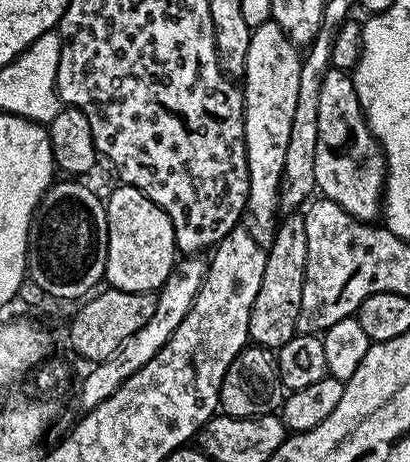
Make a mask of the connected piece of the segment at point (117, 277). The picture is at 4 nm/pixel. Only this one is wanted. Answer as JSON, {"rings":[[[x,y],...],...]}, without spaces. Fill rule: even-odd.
{"rings":[[[116,185],[111,195],[106,195],[107,207],[107,273],[105,282],[108,287],[125,292],[141,292],[150,294],[158,292],[165,284],[165,280],[177,266],[177,251],[175,248],[175,233],[169,216],[160,206],[153,204],[137,188]]]}

